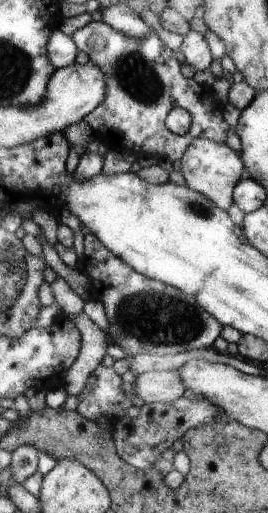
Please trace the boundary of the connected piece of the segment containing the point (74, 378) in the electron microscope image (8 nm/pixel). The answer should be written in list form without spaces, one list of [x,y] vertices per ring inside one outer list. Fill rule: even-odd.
[[[84,312],[70,316],[69,320],[79,329],[82,343],[78,357],[66,371],[65,389],[69,395],[79,395],[86,388],[88,378],[101,364],[108,340],[106,334]]]

